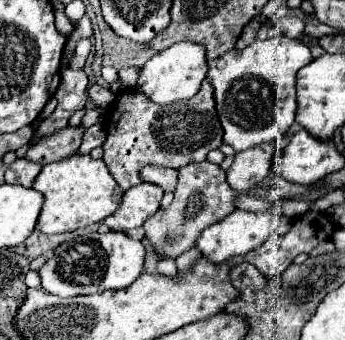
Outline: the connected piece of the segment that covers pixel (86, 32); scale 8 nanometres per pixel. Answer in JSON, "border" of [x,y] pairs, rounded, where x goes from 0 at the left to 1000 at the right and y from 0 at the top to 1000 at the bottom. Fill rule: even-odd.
{"border":[[[241,47],[241,59],[229,65],[229,76],[214,85],[203,115],[197,118],[188,147],[186,147],[186,168],[183,168],[183,194],[177,194],[177,212],[194,200],[188,188],[194,188],[194,165],[200,165],[200,153],[217,150],[223,124],[235,112],[264,112],[270,103],[267,71],[252,47]]]}

